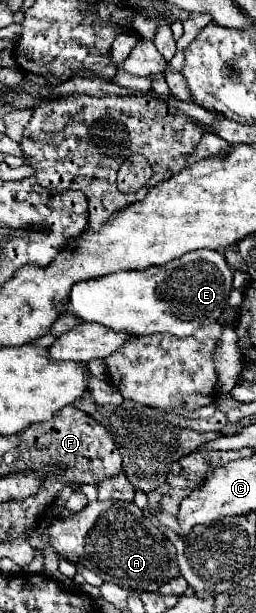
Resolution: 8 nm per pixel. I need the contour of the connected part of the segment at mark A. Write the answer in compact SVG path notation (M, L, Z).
M91 502L71 518L53 520L47 538L59 556L83 564L105 582L113 582L127 592L157 592L161 584L179 576L173 544L161 536L149 518L143 518L143 512L133 502Z

